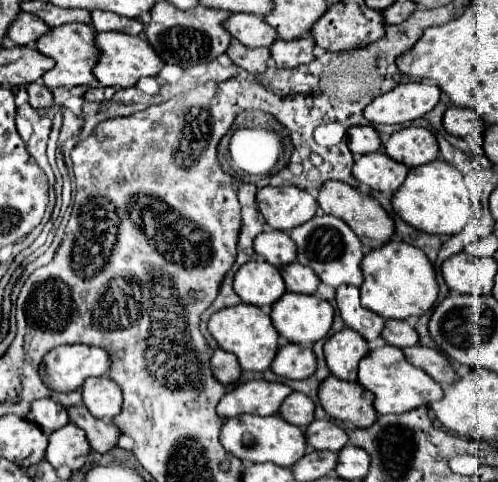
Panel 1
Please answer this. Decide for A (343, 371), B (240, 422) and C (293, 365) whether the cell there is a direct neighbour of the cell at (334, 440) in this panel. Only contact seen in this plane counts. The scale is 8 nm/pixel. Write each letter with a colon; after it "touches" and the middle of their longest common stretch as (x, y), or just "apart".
A: apart
B: touches (306, 438)
C: apart

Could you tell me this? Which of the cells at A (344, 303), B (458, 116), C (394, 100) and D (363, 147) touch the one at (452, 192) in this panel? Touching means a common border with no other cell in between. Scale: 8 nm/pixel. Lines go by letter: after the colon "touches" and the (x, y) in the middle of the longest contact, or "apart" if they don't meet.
A: apart
B: apart
C: apart
D: apart

